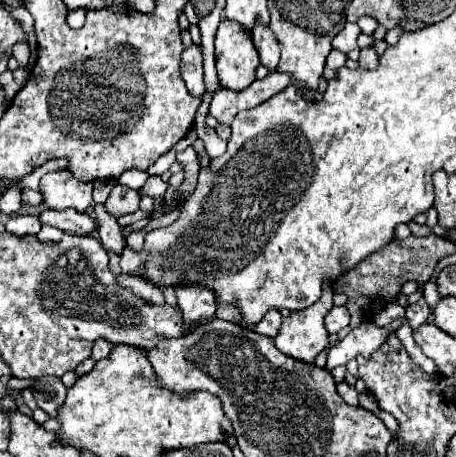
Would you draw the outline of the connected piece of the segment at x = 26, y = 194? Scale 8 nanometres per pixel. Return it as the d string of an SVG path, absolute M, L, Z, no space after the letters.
M30 188L21 189L21 199L22 201L34 206L39 206L43 202L43 197L40 191L32 190Z

